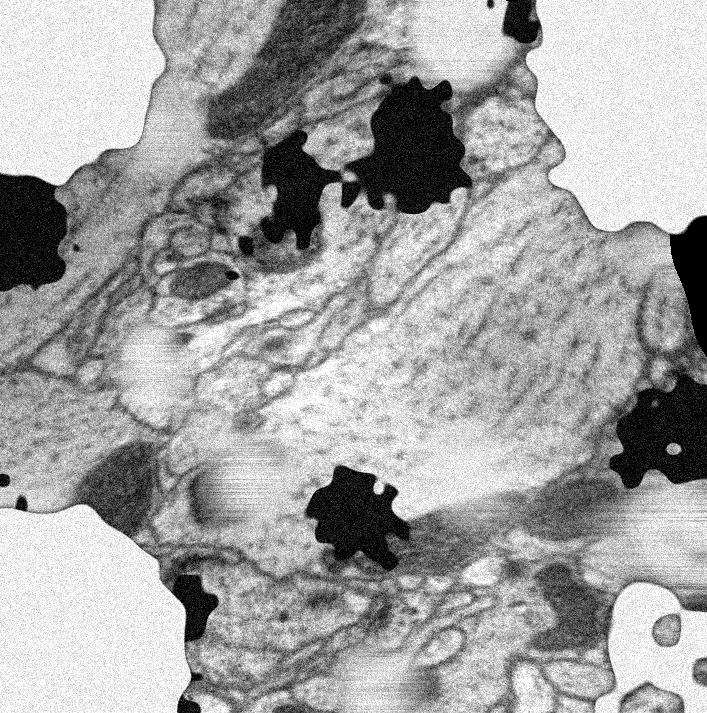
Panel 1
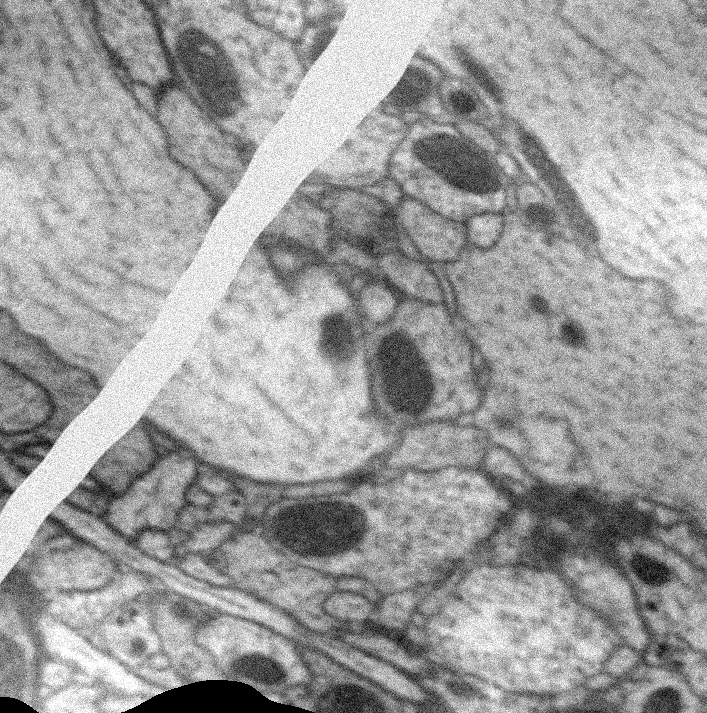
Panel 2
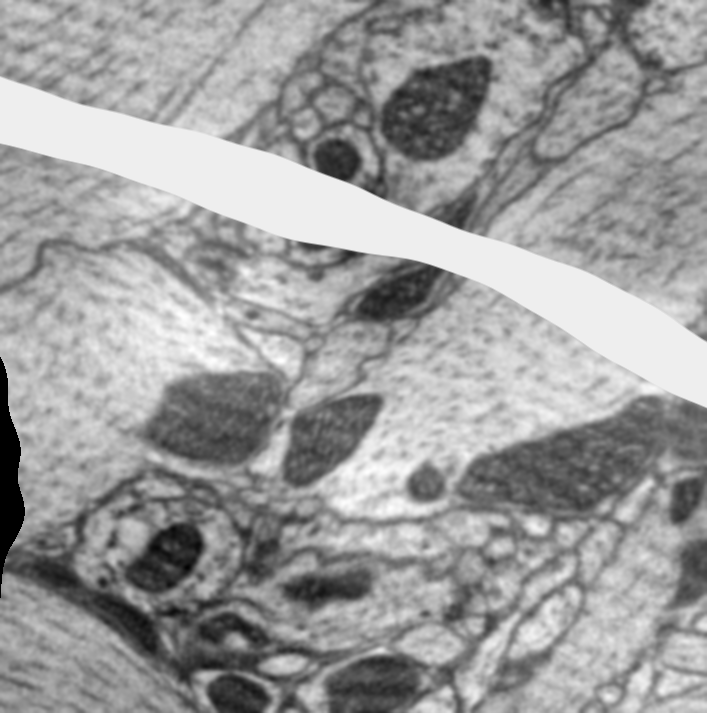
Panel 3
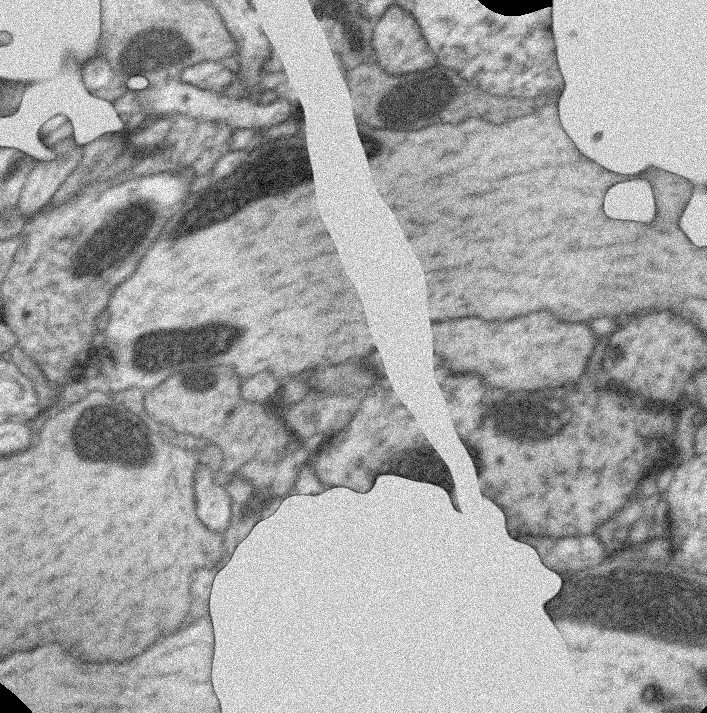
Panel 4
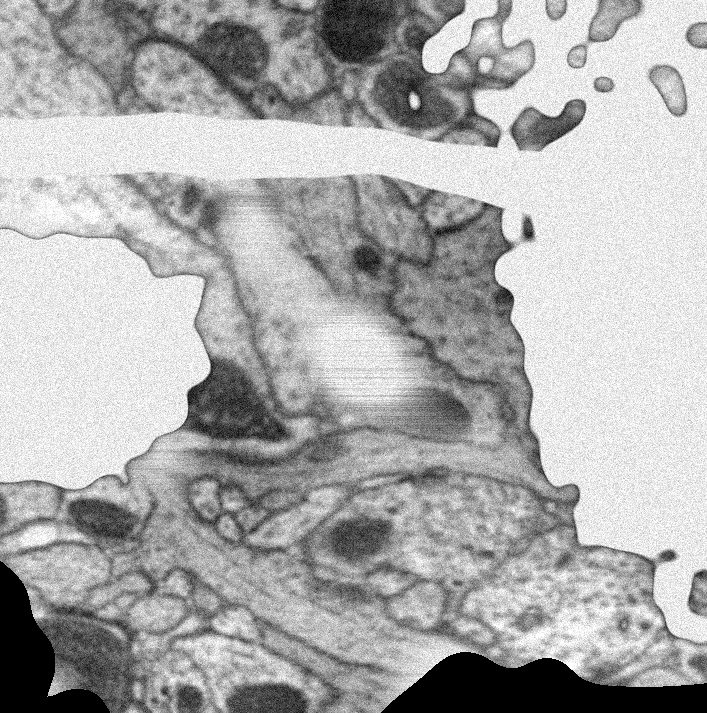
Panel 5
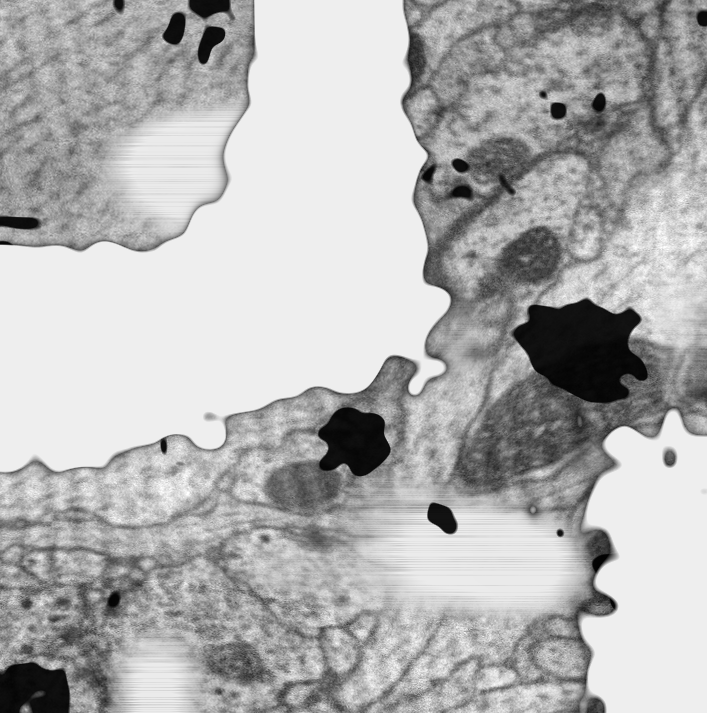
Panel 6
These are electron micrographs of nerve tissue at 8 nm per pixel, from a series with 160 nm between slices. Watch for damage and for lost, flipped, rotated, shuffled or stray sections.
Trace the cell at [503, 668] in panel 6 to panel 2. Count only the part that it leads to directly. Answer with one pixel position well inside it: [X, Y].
[193, 565]

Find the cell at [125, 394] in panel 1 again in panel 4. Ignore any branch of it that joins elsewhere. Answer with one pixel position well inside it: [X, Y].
[212, 505]

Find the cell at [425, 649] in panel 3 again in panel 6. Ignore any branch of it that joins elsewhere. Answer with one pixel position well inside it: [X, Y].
[342, 651]

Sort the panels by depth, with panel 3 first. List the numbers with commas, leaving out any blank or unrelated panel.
3, 1, 4, 2, 5, 6

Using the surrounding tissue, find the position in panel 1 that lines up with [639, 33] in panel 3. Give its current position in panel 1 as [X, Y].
[475, 127]

